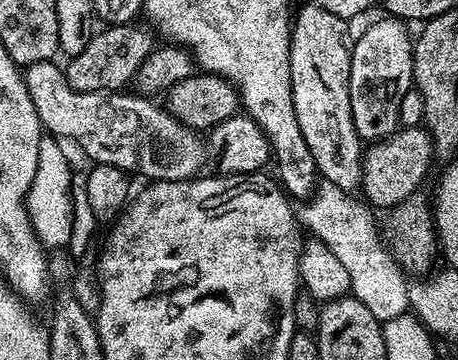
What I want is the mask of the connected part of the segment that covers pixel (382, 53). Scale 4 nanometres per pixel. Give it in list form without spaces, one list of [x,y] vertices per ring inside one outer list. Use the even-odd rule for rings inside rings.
[[[383,16],[365,28],[352,44],[350,64],[350,108],[354,128],[365,143],[373,144],[391,137],[400,126],[402,96],[413,89],[413,35],[399,18]]]

